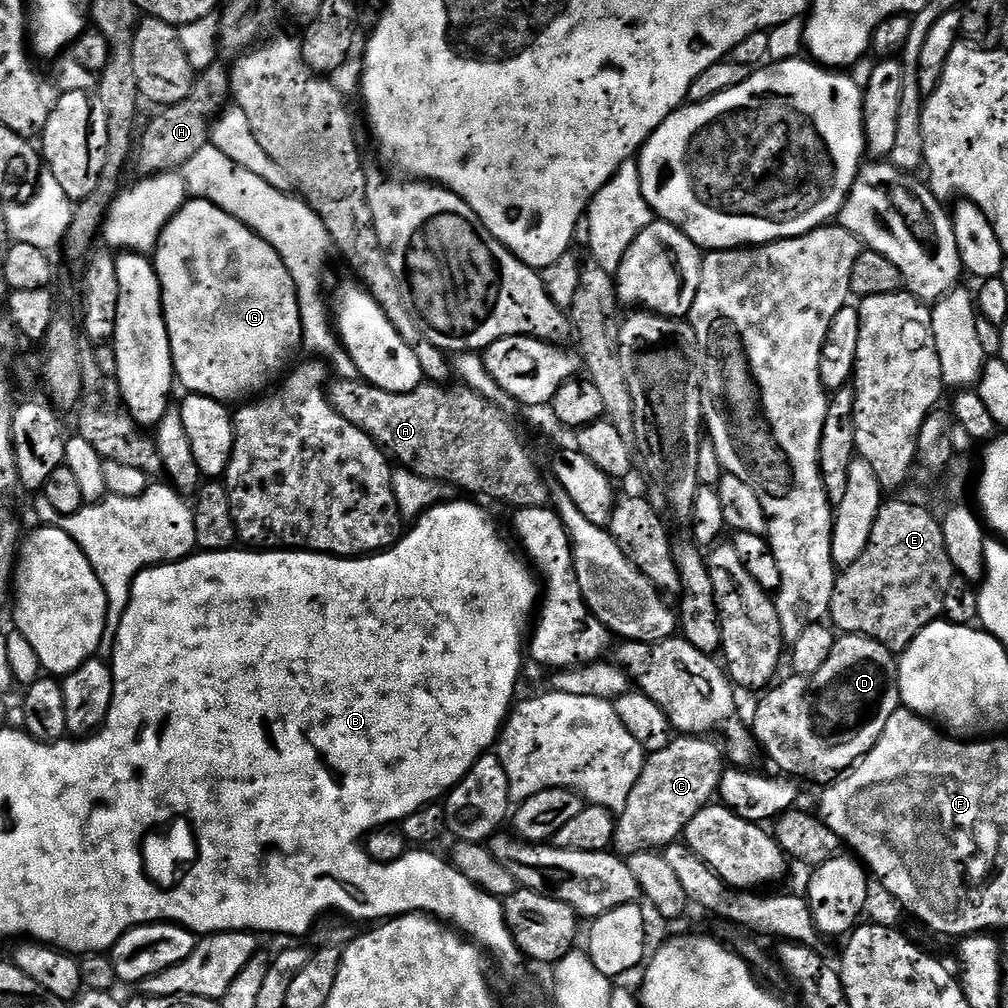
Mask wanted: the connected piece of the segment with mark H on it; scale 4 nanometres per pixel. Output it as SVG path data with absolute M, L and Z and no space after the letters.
M217 62L203 69L195 77L191 96L160 110L165 112L158 113L145 126L144 137L141 140L139 137L134 148L134 168L136 164L141 177L180 170L198 150L209 144L212 121L225 111L230 100L230 76L222 64Z

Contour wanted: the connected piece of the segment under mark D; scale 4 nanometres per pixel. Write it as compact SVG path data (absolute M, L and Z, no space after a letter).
M841 635L830 658L815 674L789 677L761 695L765 696L750 727L763 755L765 752L781 773L813 780L819 786L827 786L855 768L882 738L890 714L902 707L897 657L869 636Z

